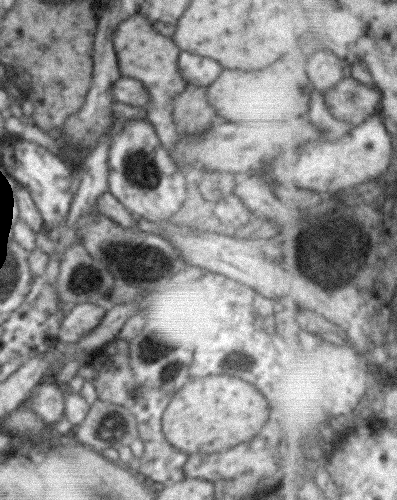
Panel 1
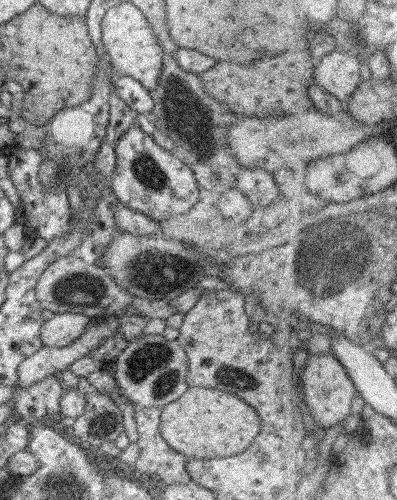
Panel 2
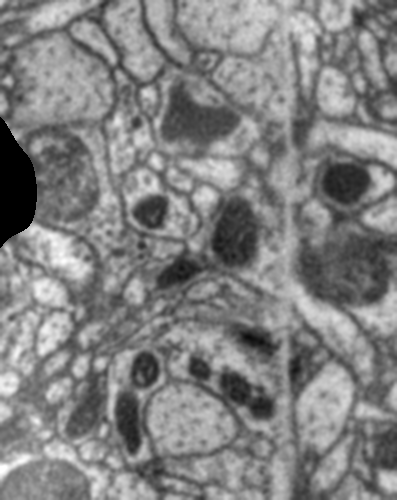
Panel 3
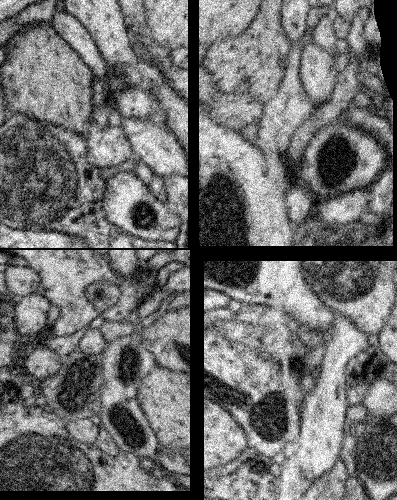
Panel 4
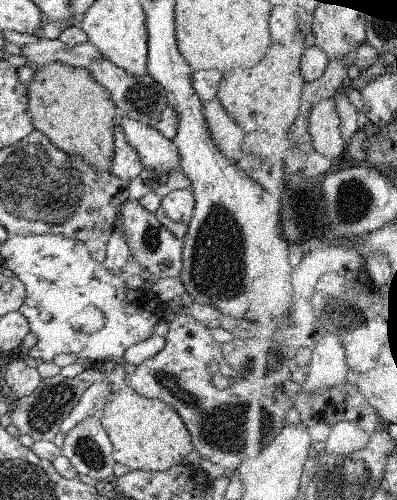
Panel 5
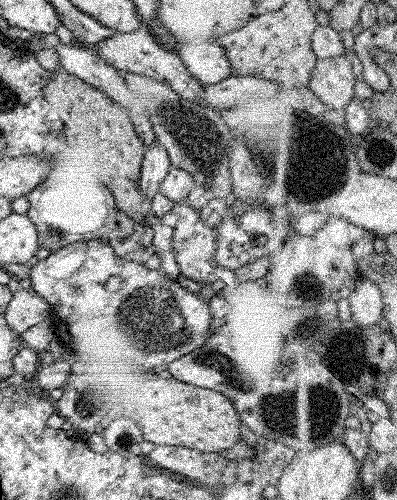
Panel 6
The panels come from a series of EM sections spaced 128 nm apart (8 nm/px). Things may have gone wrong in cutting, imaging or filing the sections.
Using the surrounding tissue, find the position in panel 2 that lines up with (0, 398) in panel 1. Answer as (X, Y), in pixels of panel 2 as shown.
(1, 404)

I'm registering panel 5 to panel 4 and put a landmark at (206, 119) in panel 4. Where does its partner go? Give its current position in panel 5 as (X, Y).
(212, 147)

